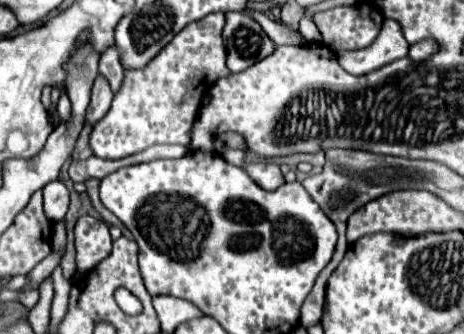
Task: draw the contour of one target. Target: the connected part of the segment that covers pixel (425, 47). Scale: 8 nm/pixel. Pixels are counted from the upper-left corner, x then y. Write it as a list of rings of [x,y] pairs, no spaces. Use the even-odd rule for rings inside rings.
[[[421,40],[409,48],[411,60],[427,60],[427,56],[435,54],[439,50],[439,44],[435,40]]]

